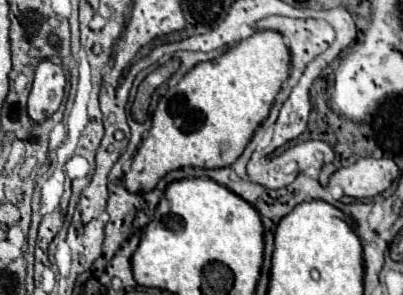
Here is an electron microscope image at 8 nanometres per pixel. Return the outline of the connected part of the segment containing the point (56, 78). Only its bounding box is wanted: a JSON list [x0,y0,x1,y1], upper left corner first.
[28,59,66,123]

